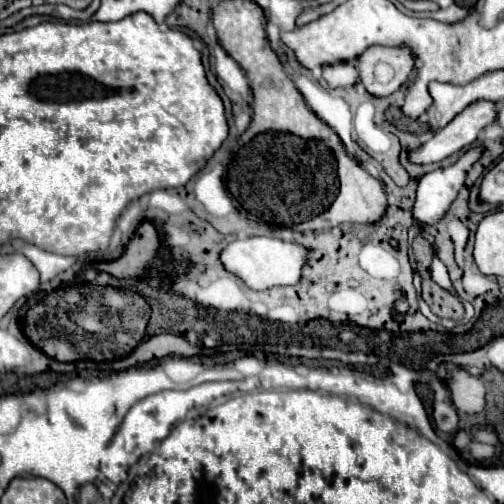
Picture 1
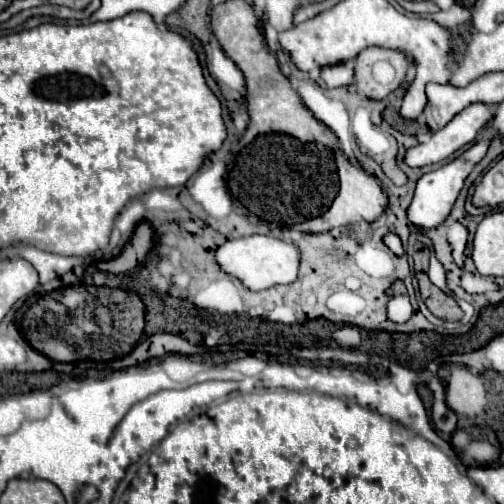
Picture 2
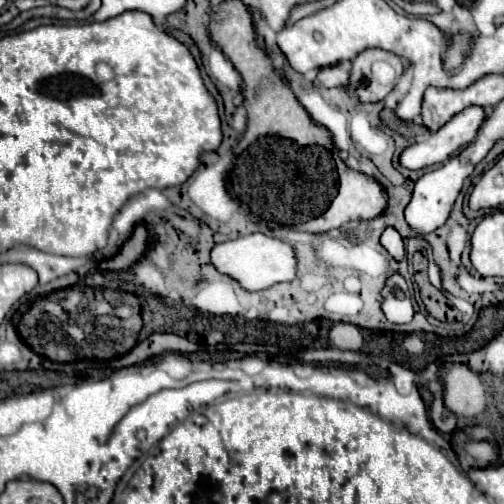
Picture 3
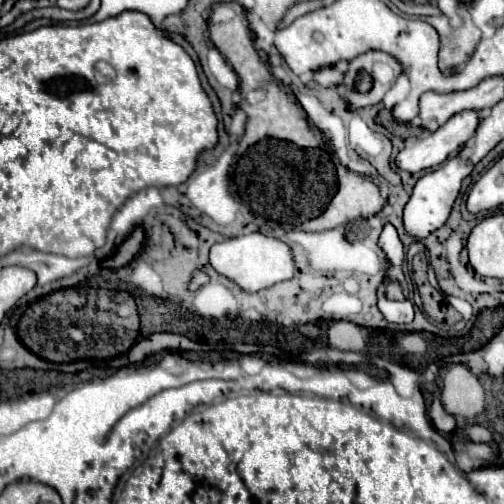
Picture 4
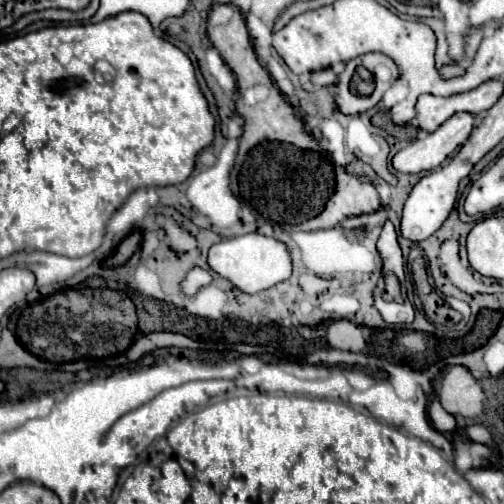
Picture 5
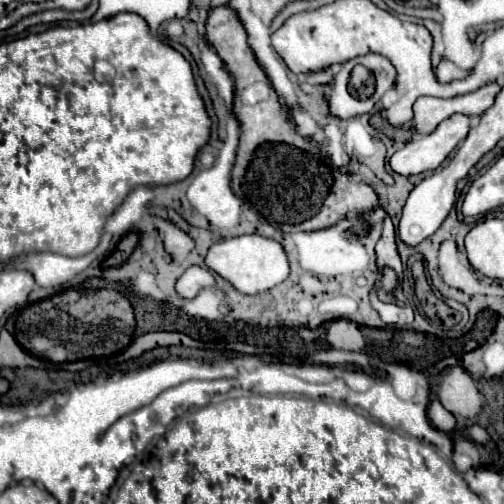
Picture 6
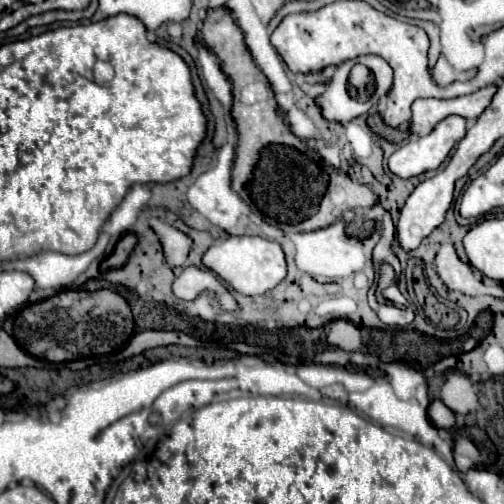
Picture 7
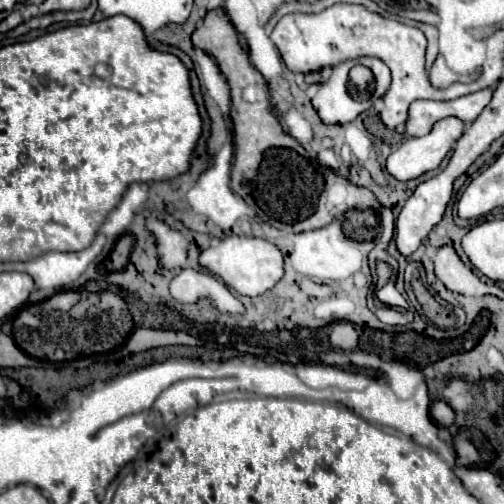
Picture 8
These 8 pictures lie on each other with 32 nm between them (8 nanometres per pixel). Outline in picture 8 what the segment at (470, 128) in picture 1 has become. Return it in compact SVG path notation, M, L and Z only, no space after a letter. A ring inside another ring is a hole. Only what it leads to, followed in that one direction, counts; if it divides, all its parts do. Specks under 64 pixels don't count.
M444 118L440 122L436 122L432 126L432 132L428 132L426 136L420 136L420 138L406 138L386 160L386 170L400 182L406 182L406 180L412 180L412 178L418 178L422 176L424 172L430 172L430 170L436 170L440 166L440 162L446 158L446 154L454 148L456 140L462 136L462 130L464 130L464 124L462 120L458 118Z

